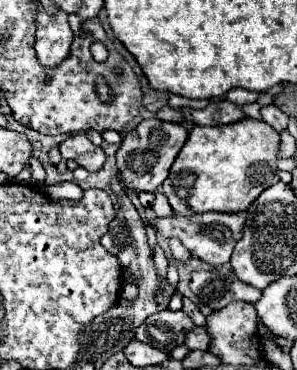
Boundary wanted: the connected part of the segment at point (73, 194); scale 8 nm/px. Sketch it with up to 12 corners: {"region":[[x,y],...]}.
{"region":[[54,183],[46,195],[54,201],[82,197],[82,189],[72,183]]}

